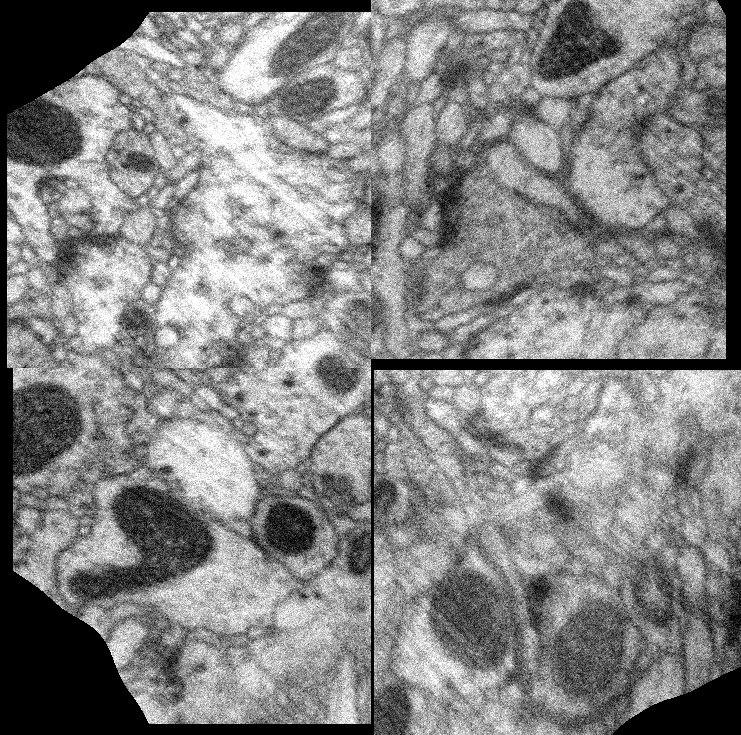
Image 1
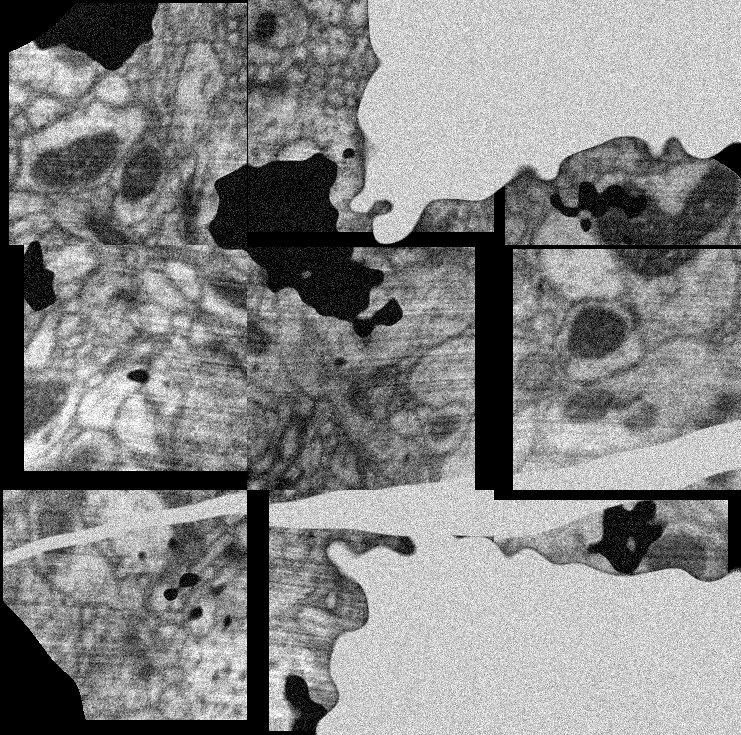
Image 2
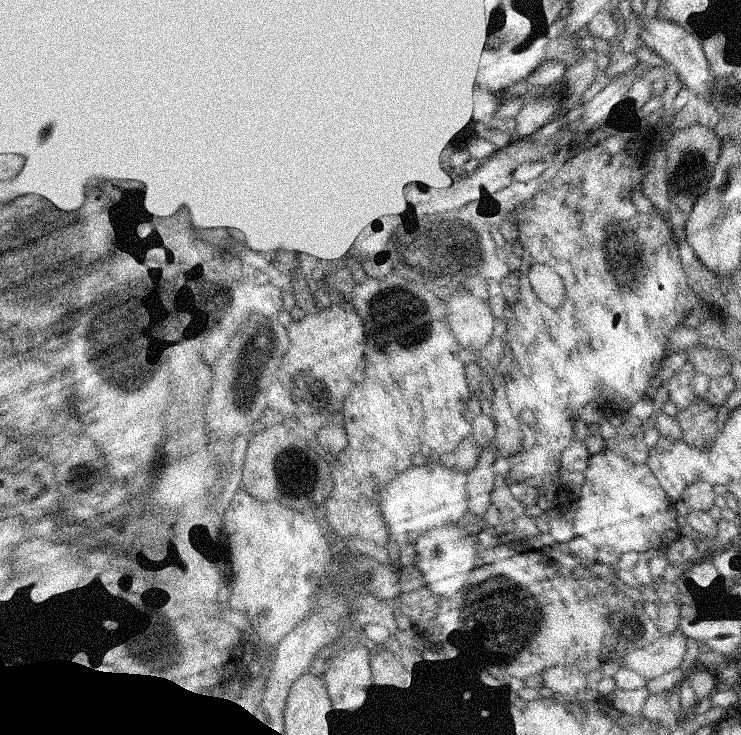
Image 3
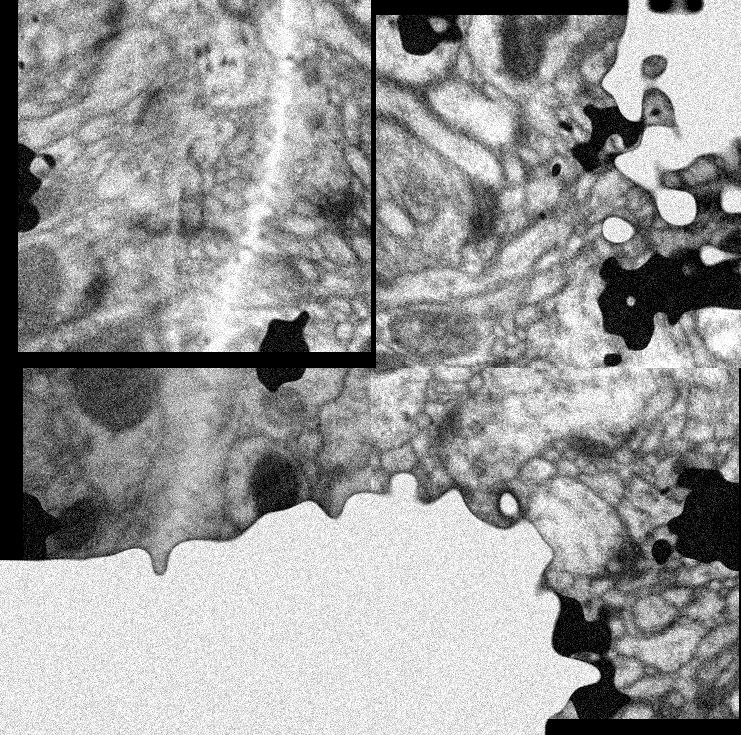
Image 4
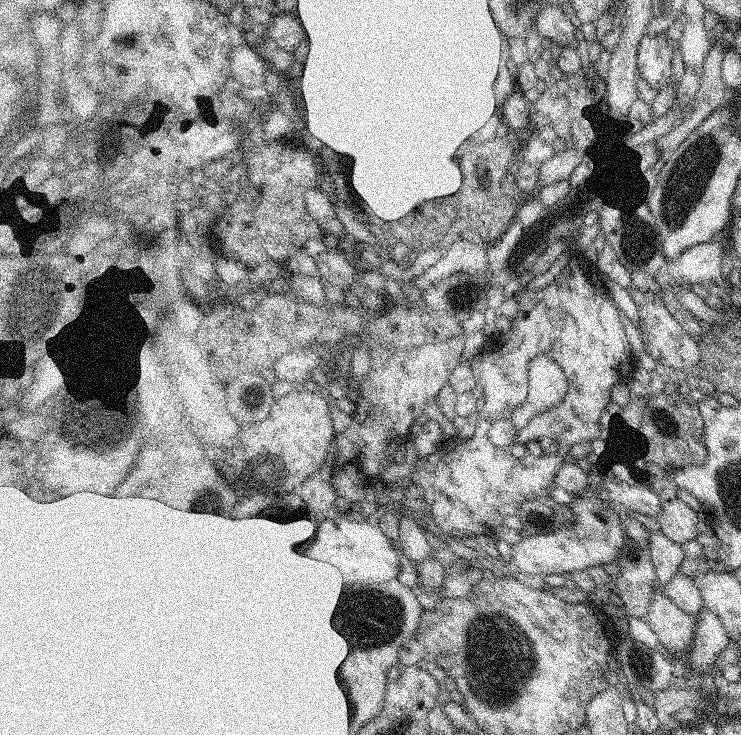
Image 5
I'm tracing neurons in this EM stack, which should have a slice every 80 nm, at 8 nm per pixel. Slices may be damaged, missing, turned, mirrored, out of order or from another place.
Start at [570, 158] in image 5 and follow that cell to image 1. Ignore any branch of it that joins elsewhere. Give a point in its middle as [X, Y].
[416, 125]

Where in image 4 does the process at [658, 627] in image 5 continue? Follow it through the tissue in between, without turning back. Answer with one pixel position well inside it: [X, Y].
[654, 615]

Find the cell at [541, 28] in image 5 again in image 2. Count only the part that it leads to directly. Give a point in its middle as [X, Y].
[36, 353]

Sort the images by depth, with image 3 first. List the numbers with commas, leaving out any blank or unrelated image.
3, 4, 1, 2, 5

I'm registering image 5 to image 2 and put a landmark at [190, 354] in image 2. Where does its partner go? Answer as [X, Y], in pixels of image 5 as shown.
[498, 171]

